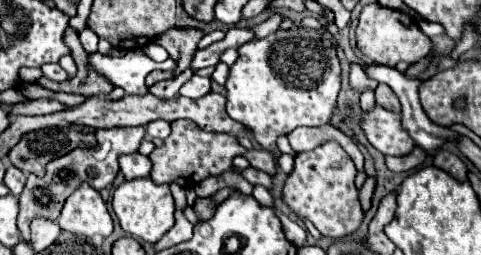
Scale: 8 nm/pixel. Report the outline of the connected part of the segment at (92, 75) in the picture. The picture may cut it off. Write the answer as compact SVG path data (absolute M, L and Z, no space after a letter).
M66 29L64 31L64 43L70 49L70 55L74 57L76 65L78 65L78 73L76 77L64 81L64 83L56 83L50 79L40 79L38 83L46 89L52 91L64 91L64 93L80 93L84 97L92 97L92 95L106 95L114 89L114 85L104 79L104 75L100 75L98 71L94 71L92 67L88 67L88 55L80 45L78 33L74 29Z

